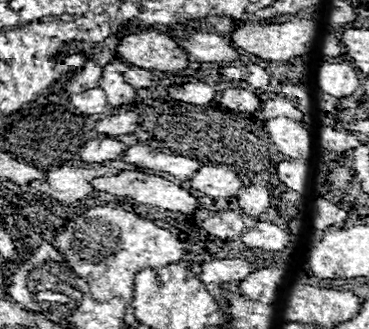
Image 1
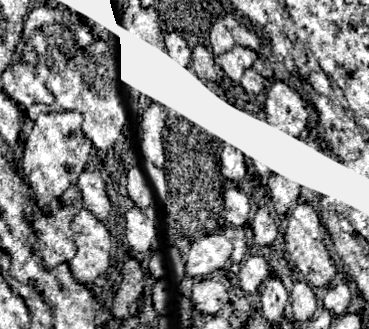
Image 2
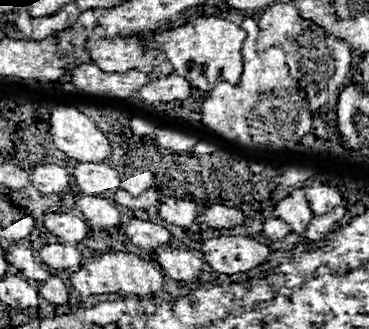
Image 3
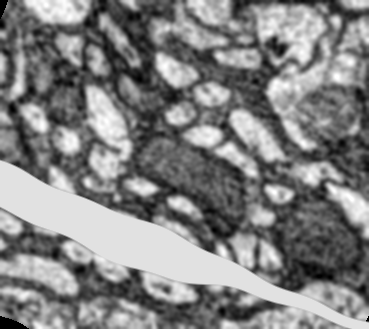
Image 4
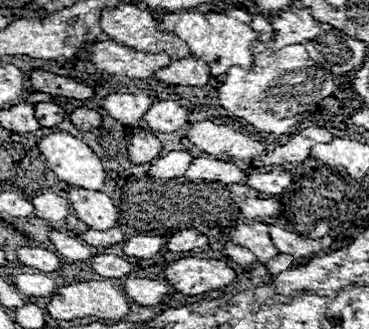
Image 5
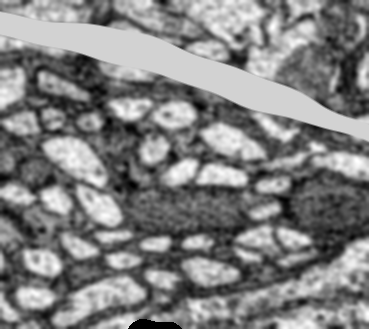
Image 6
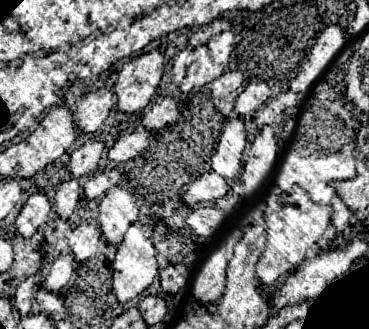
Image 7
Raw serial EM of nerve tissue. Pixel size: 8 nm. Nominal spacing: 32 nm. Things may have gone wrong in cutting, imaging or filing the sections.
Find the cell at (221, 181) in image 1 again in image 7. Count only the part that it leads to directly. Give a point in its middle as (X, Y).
(212, 183)

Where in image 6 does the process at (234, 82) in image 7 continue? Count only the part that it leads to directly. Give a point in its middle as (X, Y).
(267, 211)

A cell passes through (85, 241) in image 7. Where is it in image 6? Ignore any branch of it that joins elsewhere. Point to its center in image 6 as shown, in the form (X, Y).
(56, 200)

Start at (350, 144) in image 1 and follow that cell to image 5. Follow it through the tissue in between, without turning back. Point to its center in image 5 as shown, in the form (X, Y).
(6, 203)

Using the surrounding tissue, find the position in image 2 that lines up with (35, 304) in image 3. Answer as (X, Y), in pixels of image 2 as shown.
(354, 317)

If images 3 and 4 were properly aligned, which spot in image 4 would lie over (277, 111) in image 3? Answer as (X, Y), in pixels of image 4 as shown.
(331, 106)

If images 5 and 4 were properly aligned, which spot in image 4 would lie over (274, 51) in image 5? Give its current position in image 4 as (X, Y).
(334, 52)

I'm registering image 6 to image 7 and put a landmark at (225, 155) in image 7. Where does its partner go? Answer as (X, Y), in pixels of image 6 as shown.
(213, 176)

